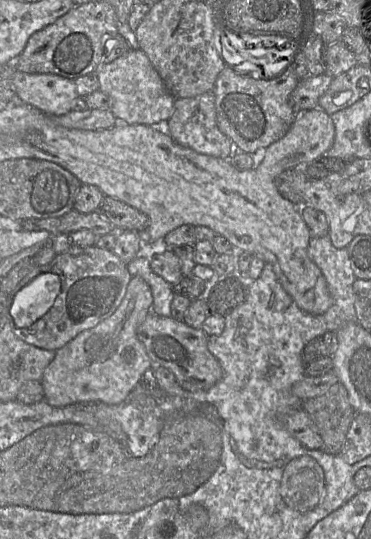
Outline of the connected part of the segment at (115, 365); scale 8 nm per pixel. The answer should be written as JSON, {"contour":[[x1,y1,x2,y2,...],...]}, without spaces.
{"contour":[[132,277,123,300,110,317,55,351,55,358,45,369,41,380,45,400,54,407,75,403,117,405,124,402,140,384,144,372,154,366,137,336,139,325,152,312,152,303,150,286,142,278]]}

